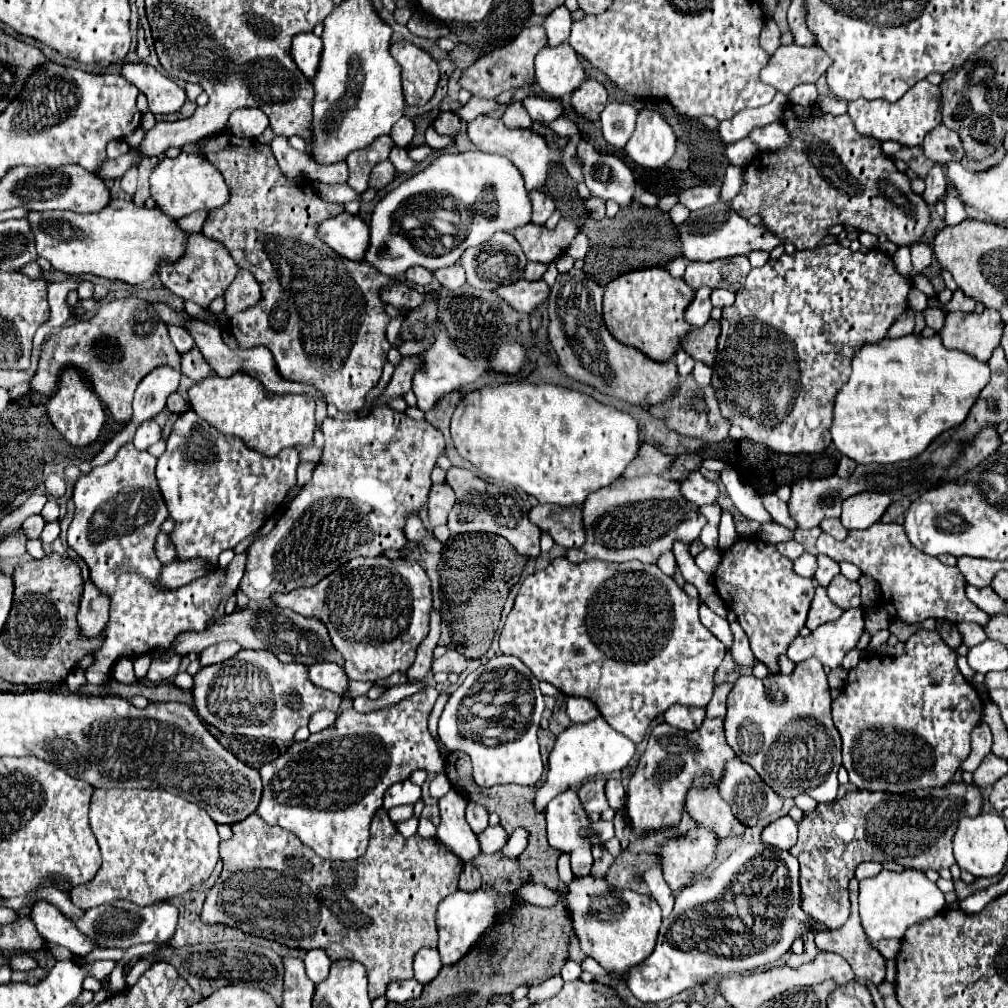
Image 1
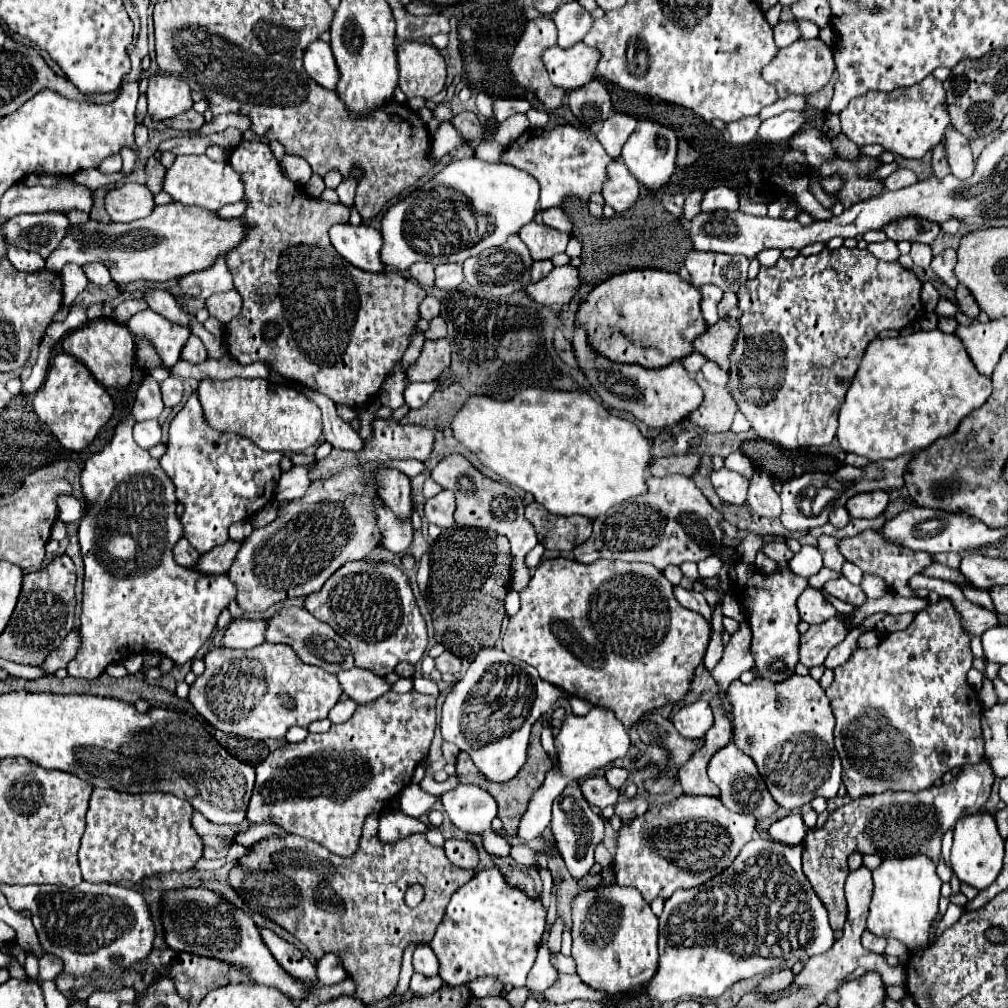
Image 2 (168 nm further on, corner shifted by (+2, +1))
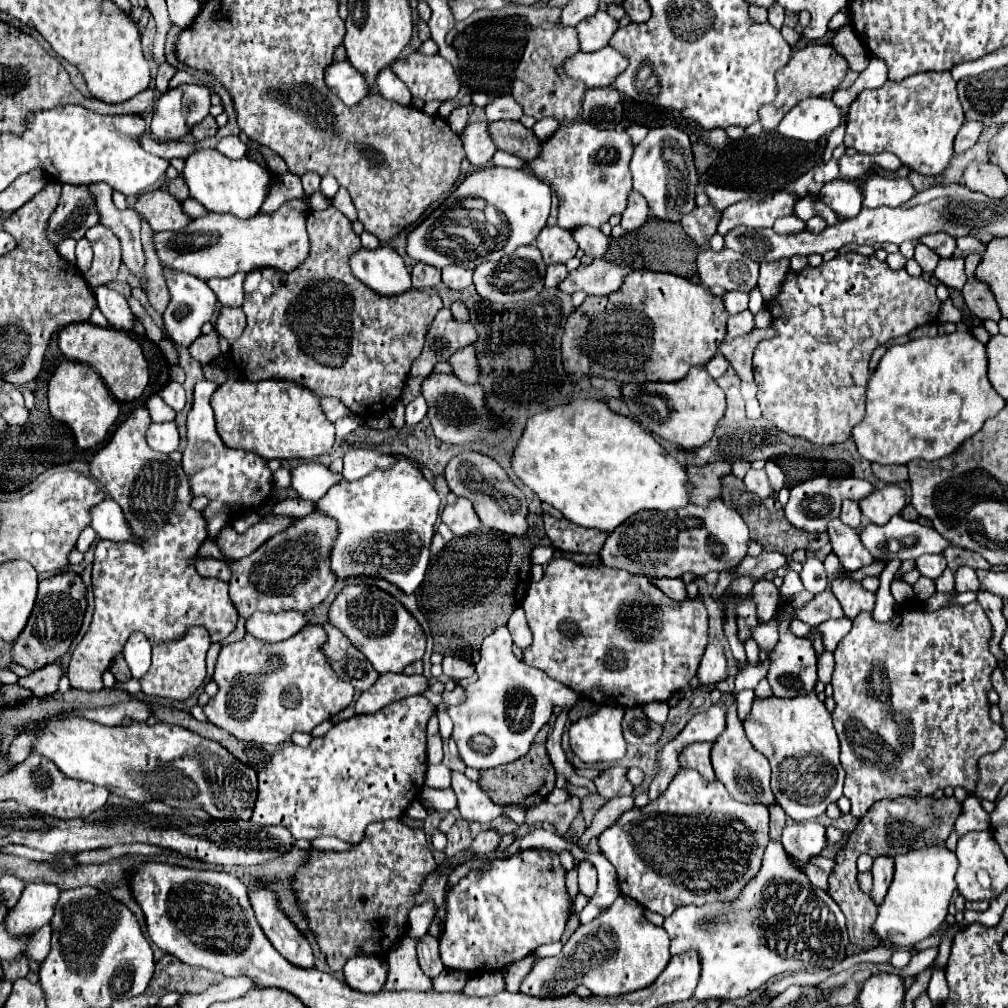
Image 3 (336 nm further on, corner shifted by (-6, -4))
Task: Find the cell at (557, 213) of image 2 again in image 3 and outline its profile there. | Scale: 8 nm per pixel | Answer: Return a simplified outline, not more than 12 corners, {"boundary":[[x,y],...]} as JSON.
{"boundary":[[581,226],[573,230],[579,248],[591,258],[603,258],[609,236],[599,228]]}

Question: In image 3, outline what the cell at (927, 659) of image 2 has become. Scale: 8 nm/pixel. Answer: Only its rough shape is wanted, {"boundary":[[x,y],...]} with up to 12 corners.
{"boundary":[[979,602],[835,648],[851,816],[979,782],[989,718]]}

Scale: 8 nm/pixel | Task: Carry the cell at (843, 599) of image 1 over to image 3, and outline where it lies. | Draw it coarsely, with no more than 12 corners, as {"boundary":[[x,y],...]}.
{"boundary":[[833,580],[831,592],[847,618],[875,608],[875,594],[853,580]]}

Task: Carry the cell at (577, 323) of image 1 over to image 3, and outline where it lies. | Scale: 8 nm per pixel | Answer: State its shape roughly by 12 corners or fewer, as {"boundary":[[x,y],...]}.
{"boundary":[[705,368],[623,384],[643,426],[687,450],[713,438],[725,392]]}

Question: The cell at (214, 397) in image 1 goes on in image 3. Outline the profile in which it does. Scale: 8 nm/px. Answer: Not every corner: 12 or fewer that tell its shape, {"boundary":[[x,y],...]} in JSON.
{"boundary":[[227,380],[211,406],[229,448],[327,454],[335,426],[291,380]]}

